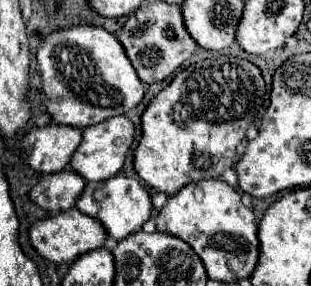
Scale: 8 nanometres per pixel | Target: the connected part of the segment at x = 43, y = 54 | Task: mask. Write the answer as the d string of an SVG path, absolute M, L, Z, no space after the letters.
M83 24L53 32L37 50L37 62L47 96L43 104L55 124L87 128L125 114L145 96L145 84L125 56L121 42L105 28Z

